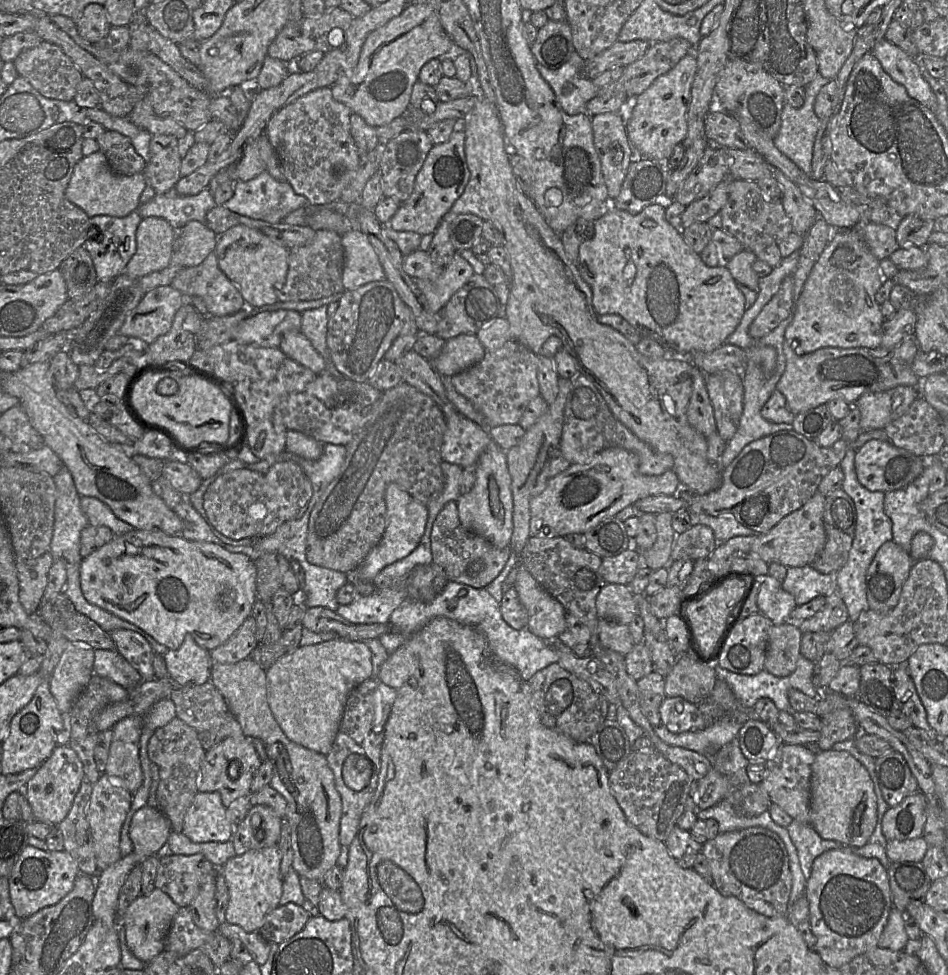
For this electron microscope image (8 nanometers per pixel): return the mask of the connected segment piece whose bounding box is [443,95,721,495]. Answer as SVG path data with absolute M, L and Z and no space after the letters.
M480 95L464 118L463 128L470 178L465 190L443 219L452 223L460 214L474 214L491 222L501 233L512 270L505 317L510 325L511 340L520 342L539 356L542 345L550 336L560 338L562 349L575 359L579 372L593 382L616 419L657 452L673 456L673 470L682 489L699 495L716 490L721 484L721 467L709 462L707 437L689 424L686 415L692 393L694 365L691 359L675 356L650 359L639 353L636 346L619 331L597 321L590 286L582 279L576 263L567 256L560 236L548 226L533 201L521 191L517 183L510 164L511 149L508 147L496 106Z

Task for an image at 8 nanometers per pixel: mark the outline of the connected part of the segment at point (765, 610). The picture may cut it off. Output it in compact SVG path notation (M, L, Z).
M769 575L759 577L759 581L757 605L760 613L769 618L773 625L789 621L791 612L797 607L793 595L786 592L782 584Z

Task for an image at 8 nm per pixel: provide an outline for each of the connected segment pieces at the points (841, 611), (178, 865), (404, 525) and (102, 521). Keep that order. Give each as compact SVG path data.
M836 590L826 597L826 603L820 611L811 618L797 622L797 625L802 633L832 632L848 620L847 607L839 591Z
M167 854L159 858L155 887L166 893L179 908L188 907L200 889L202 876L217 871L218 869L202 854Z
M391 482L385 489L386 528L377 545L367 554L354 572L346 573L347 582L372 582L375 576L388 565L408 556L419 545L425 532L428 518L427 507L414 499L397 483Z
M80 496L80 507L88 524L106 526L111 529L114 536L125 534L134 529L130 524L119 519L109 506L95 497Z

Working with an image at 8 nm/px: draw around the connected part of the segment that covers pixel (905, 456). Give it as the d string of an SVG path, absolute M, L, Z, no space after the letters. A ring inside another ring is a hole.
M871 439L856 450L855 472L858 481L870 491L893 491L906 487L924 470L925 459L896 447L891 441Z

